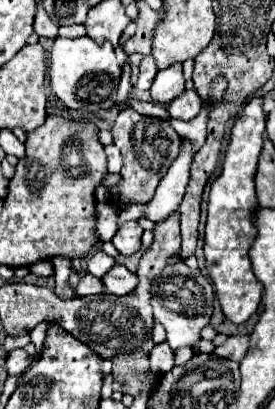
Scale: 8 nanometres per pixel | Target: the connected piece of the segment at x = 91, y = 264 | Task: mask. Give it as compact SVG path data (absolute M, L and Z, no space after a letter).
M96 250L96 252L90 256L90 260L88 260L88 272L90 272L92 276L102 278L114 264L116 264L116 262L114 262L112 256L104 254L102 250Z

